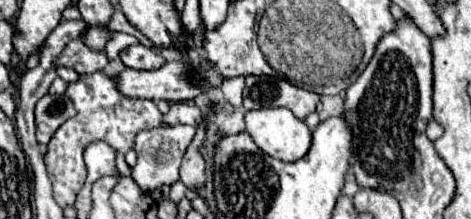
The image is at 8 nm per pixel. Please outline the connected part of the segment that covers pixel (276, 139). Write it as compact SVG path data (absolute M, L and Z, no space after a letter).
M264 107L264 109L254 109L246 113L246 131L254 139L254 143L270 157L280 159L280 161L298 161L306 155L310 149L312 133L306 127L304 121L296 119L294 113L286 107Z

